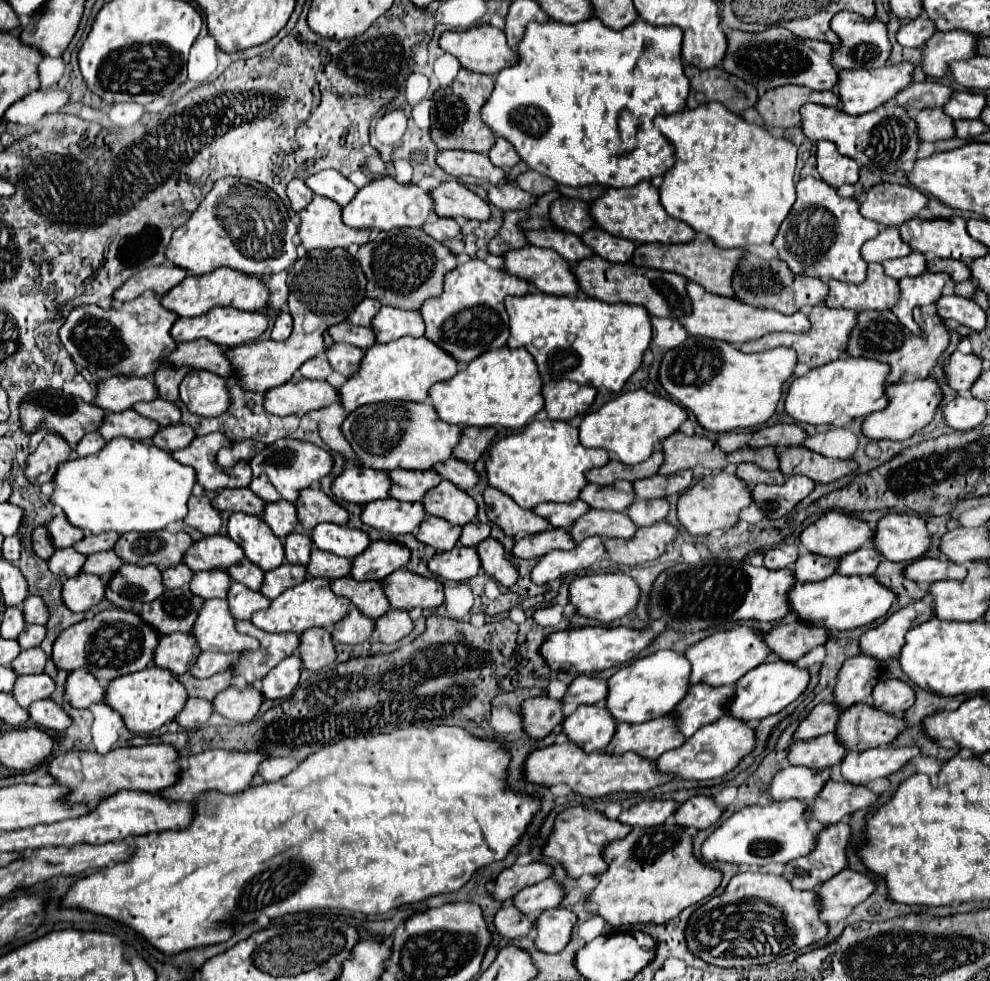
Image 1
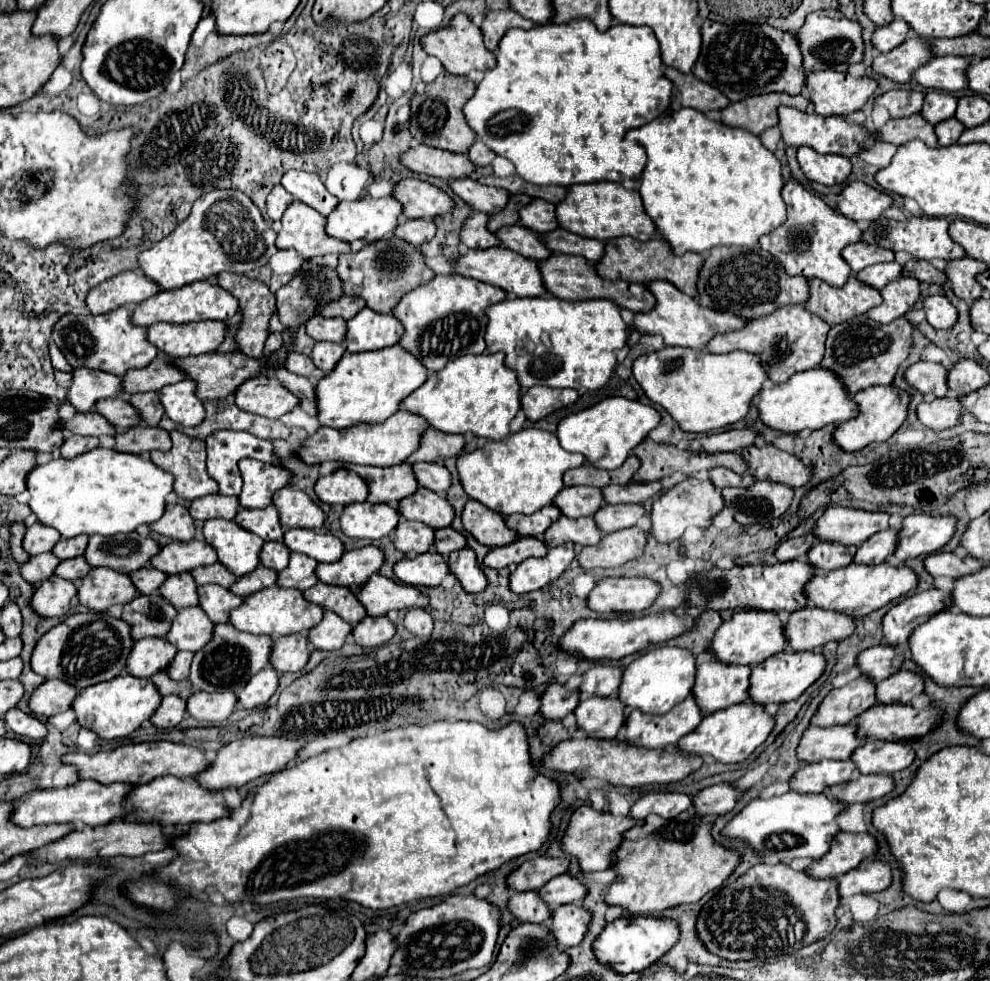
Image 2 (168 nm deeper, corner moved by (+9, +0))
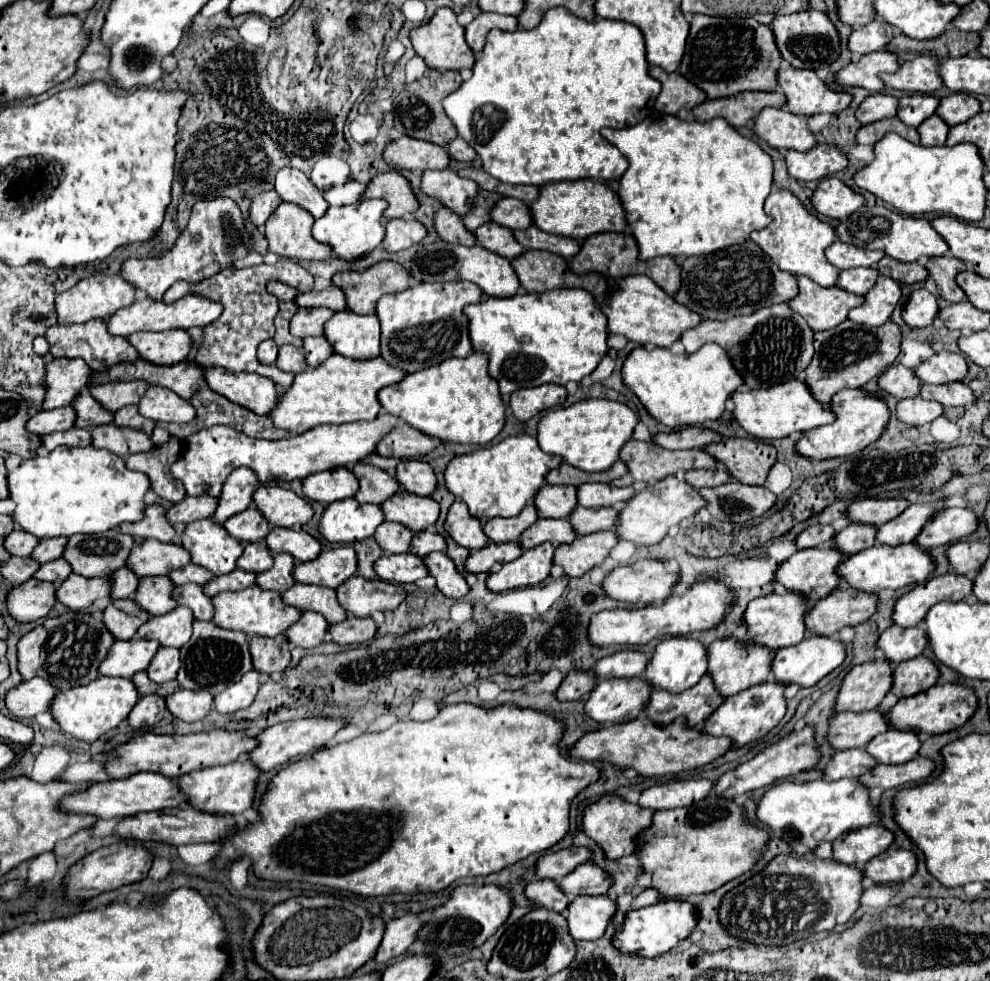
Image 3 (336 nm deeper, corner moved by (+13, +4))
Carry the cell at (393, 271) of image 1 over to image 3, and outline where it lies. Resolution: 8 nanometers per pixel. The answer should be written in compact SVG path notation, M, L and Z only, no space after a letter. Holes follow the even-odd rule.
M379 262L363 272L339 272L333 284L345 294L347 308L355 314L373 314L383 294L409 288L409 272L397 262Z

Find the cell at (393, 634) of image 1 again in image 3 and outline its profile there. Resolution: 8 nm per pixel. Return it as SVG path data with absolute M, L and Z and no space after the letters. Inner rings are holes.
M347 616L343 622L329 626L331 640L341 646L373 640L375 632L377 624L371 618L357 618L357 616Z

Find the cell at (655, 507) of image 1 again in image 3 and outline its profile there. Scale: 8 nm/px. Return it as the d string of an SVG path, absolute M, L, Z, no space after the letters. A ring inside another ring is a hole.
M577 506L571 512L569 522L579 536L585 536L585 534L601 532L601 530L611 530L617 522L617 514L619 512L615 508L583 508L583 506Z

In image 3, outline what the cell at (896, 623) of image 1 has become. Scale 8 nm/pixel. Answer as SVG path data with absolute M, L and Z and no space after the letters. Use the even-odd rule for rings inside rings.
M955 572L935 576L923 584L917 584L911 592L901 596L895 604L893 620L895 624L909 628L919 626L927 616L927 610L941 600L959 602L973 592L973 580L967 576L959 576Z

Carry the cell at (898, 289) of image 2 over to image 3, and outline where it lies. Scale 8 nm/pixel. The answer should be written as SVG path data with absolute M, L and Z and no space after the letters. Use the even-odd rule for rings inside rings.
M879 276L875 286L865 294L865 302L849 312L849 320L865 326L881 326L889 320L899 298L899 284L887 276Z

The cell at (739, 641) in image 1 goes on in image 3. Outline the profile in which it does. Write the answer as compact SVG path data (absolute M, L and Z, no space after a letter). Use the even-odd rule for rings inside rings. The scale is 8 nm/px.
M787 590L783 596L767 594L767 596L755 598L753 602L749 602L749 606L745 610L745 622L749 626L749 632L743 638L743 642L769 646L773 650L799 644L805 638L805 630L807 630L805 628L805 616L807 616L807 612L809 612L809 600L803 594L793 592L793 590Z

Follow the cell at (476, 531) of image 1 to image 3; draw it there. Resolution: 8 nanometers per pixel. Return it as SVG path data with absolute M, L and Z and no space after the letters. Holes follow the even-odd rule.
M423 530L419 534L413 534L413 540L411 540L411 548L409 552L417 554L419 558L435 552L435 550L445 550L447 544L445 544L445 538L433 530Z

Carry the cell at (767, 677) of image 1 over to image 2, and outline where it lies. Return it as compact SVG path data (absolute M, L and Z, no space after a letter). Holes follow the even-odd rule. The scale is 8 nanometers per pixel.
M783 650L765 662L751 668L751 686L749 686L749 700L755 704L783 704L797 700L821 674L825 668L825 658L821 652L793 652Z

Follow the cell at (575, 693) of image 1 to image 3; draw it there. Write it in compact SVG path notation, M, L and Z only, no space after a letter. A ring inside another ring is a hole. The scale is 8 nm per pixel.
M625 648L621 652L615 652L607 658L601 658L591 672L599 678L631 678L631 676L641 676L643 670L647 668L647 654L641 650L631 650Z

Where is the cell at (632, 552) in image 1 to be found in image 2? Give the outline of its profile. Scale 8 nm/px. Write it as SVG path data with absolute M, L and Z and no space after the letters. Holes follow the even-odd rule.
M633 526L627 530L617 530L611 534L605 534L599 544L585 546L579 550L577 560L579 564L589 568L617 568L631 560L637 560L643 556L647 544L647 534Z

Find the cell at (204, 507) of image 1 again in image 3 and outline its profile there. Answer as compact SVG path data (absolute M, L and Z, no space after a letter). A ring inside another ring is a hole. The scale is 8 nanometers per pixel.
M159 504L147 506L145 508L145 516L139 522L131 522L131 524L121 524L119 526L123 534L131 534L131 536L139 536L139 538L155 538L159 542L171 542L175 530L173 526L167 522L165 518L165 510Z

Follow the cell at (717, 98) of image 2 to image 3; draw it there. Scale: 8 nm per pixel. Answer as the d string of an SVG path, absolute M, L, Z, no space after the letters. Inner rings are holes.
M651 66L649 76L659 80L663 84L661 94L655 100L655 110L663 114L677 114L681 108L695 108L699 106L707 96L693 86L689 80L685 80L679 72L665 72L663 68Z

